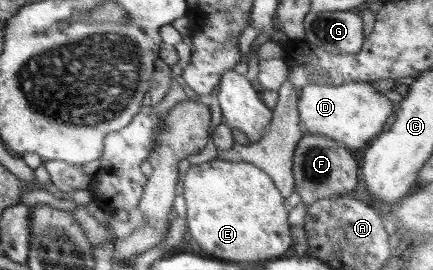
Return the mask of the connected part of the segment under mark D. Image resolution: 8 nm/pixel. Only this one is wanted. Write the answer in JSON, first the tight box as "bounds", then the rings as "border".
{"bounds":[299,81,398,152],"border":[[[350,81],[339,86],[306,84],[299,99],[299,116],[302,131],[324,135],[354,152],[363,149],[375,135],[382,132],[390,115],[398,110],[370,81]]]}

